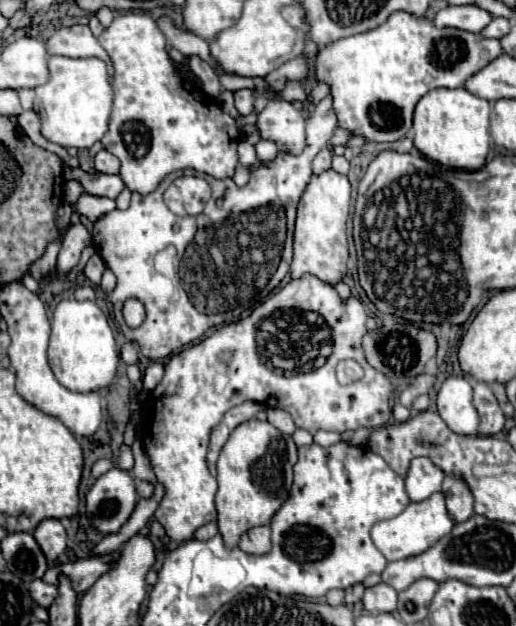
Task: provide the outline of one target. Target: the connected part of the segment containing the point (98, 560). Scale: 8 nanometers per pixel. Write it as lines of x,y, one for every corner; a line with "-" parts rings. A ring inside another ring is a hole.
117,553
53,565
47,569
43,581
51,585
59,585
59,575
65,575
71,579
73,589
77,593
85,593
97,581
97,577
101,577
101,573
109,571
109,565
113,565
113,561
117,561

